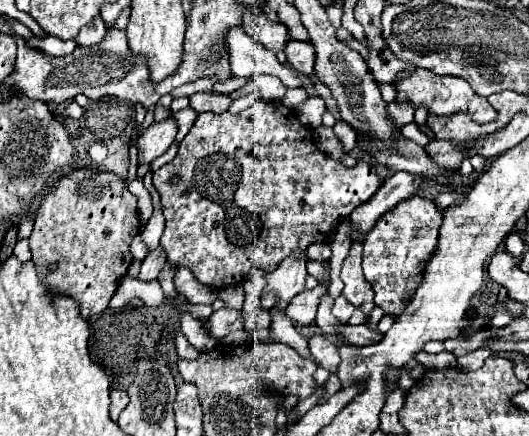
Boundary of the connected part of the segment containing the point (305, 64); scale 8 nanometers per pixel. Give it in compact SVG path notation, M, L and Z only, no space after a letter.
M289 39L287 47L283 51L287 55L287 63L293 69L297 69L299 73L309 75L313 71L313 65L315 65L315 49L313 49L313 45Z

